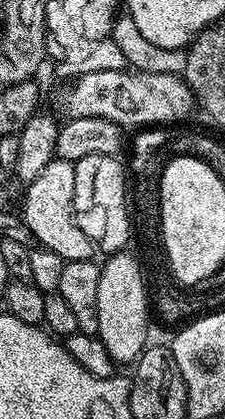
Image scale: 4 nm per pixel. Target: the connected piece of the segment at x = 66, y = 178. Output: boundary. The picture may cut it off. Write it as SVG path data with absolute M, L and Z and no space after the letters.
M52 158L49 164L45 164L41 176L37 180L26 183L27 195L23 198L23 210L21 217L27 223L32 239L40 247L49 252L55 252L63 258L64 262L73 260L85 260L91 258L93 243L85 236L75 222L75 209L73 208L73 172L74 162Z

